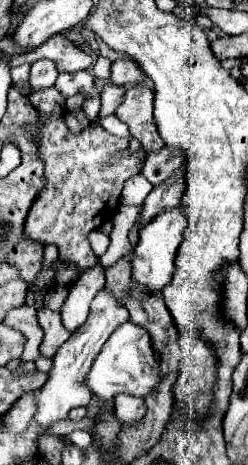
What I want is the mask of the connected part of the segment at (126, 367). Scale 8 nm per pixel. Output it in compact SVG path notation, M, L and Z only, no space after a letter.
M126 322L114 330L114 334L104 342L100 354L92 362L92 368L84 380L88 390L92 392L98 402L108 404L118 394L130 394L130 396L142 396L146 398L166 376L166 372L160 370L160 360L156 360L156 350L152 344L150 332L146 328Z

